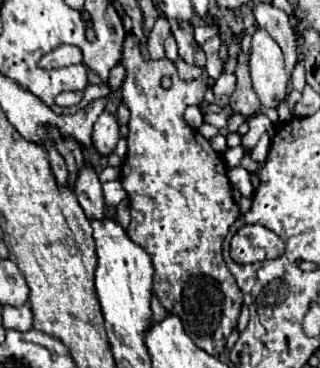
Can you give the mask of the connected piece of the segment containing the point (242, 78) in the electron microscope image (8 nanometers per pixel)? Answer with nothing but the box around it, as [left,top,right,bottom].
[230,62,260,116]

